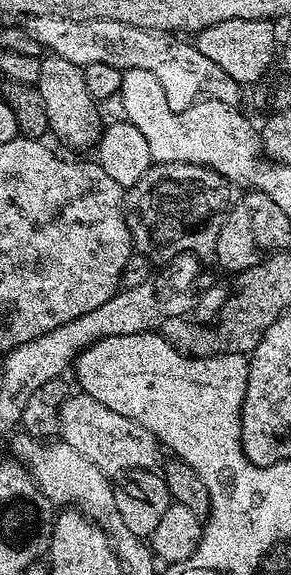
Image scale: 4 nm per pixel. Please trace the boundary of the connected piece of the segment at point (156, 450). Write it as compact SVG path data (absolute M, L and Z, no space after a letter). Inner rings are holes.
M76 392L73 398L61 401L59 408L59 437L66 444L70 444L74 452L86 456L86 460L90 460L90 464L97 466L103 474L123 476L129 474L131 470L155 471L161 465L162 447L154 435L146 428L142 428L142 424L126 416L118 416L118 412L110 412L110 408L106 408L106 404L98 404L94 396Z

